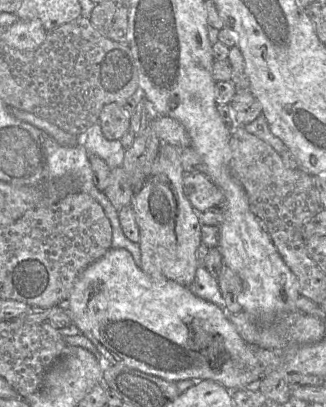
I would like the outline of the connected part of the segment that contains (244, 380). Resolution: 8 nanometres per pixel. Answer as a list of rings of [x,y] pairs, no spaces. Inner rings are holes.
[[[110,248],[106,254],[87,266],[77,278],[69,298],[64,306],[70,313],[72,324],[76,325],[97,348],[101,356],[111,364],[121,364],[143,373],[160,377],[171,382],[181,380],[212,380],[223,385],[228,390],[254,387],[265,373],[255,354],[249,349],[248,343],[238,333],[235,325],[229,319],[227,312],[220,306],[195,295],[188,287],[168,279],[155,279],[146,274],[134,261],[131,253],[123,248]]]

